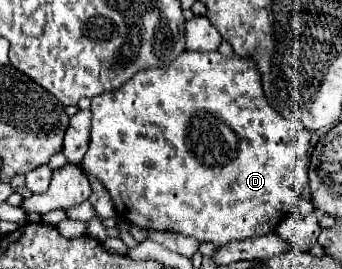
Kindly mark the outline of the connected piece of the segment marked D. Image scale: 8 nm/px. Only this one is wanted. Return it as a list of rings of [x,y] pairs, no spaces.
[[[182,52],[170,66],[166,68],[150,68],[138,72],[130,82],[122,88],[104,92],[102,96],[92,98],[92,134],[90,148],[82,160],[82,168],[98,178],[112,196],[116,214],[144,230],[170,230],[192,236],[200,242],[214,242],[216,246],[224,246],[232,240],[248,240],[256,236],[264,236],[276,230],[276,226],[292,212],[298,196],[304,192],[308,184],[308,158],[310,158],[310,132],[302,128],[302,122],[288,120],[270,108],[264,90],[262,76],[258,76],[258,64],[254,64],[252,56],[220,56],[220,52]]]

